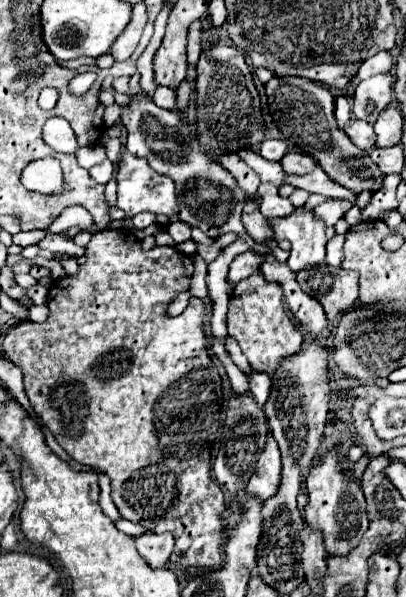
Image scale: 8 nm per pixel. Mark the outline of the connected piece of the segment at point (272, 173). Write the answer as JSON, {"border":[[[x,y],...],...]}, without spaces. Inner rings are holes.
{"border":[[[243,148],[243,150],[239,152],[239,156],[241,156],[241,160],[243,160],[245,164],[249,164],[249,166],[261,176],[263,182],[273,182],[273,184],[277,184],[277,186],[283,184],[283,176],[285,176],[285,172],[283,172],[281,166],[275,168],[273,162],[267,162],[267,160],[261,158],[259,154],[249,152],[249,148]]]}

